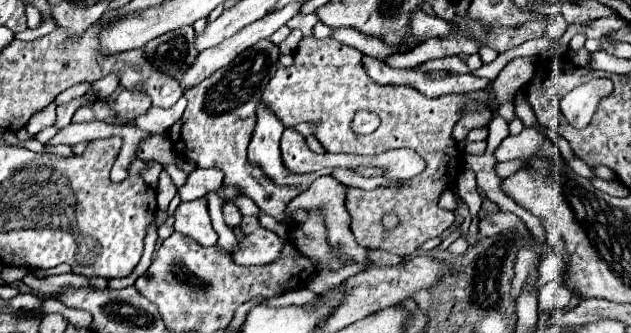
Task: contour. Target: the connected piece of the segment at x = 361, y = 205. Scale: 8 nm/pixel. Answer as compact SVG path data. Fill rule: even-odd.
M360 60L342 62L340 70L336 72L336 82L340 82L340 86L308 86L308 106L312 106L312 124L316 124L314 136L324 146L326 152L378 156L378 154L392 150L392 148L412 148L426 160L426 170L422 174L418 174L410 180L404 180L396 186L380 186L380 188L374 188L374 190L360 190L360 188L348 188L346 190L346 210L352 216L350 230L352 230L356 242L364 248L370 248L370 250L386 250L386 252L402 256L402 258L410 256L422 242L434 238L434 236L440 236L456 220L454 212L438 208L440 194L446 192L456 182L458 174L462 172L460 170L460 164L462 164L460 162L460 150L458 150L456 140L452 140L452 130L454 130L456 122L460 120L462 112L468 106L472 106L474 102L480 104L482 108L488 108L488 92L476 90L476 92L468 92L468 94L446 94L446 96L440 96L440 98L426 98L424 94L420 94L418 90L414 90L410 86L380 86L380 84L376 84L372 78L366 76L366 70L364 70ZM360 108L374 110L382 120L378 130L370 136L358 136L350 130L352 116ZM392 212L396 212L398 224L392 230L386 230L382 226L382 218L384 218L384 214L392 214Z

